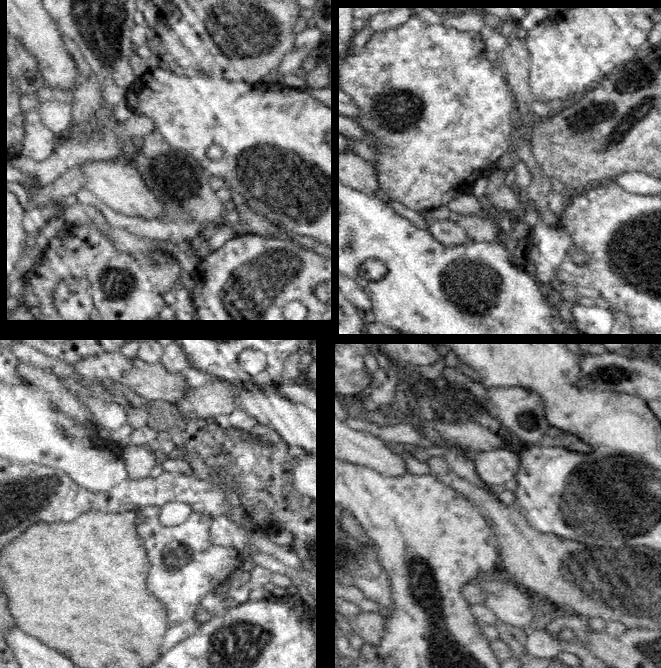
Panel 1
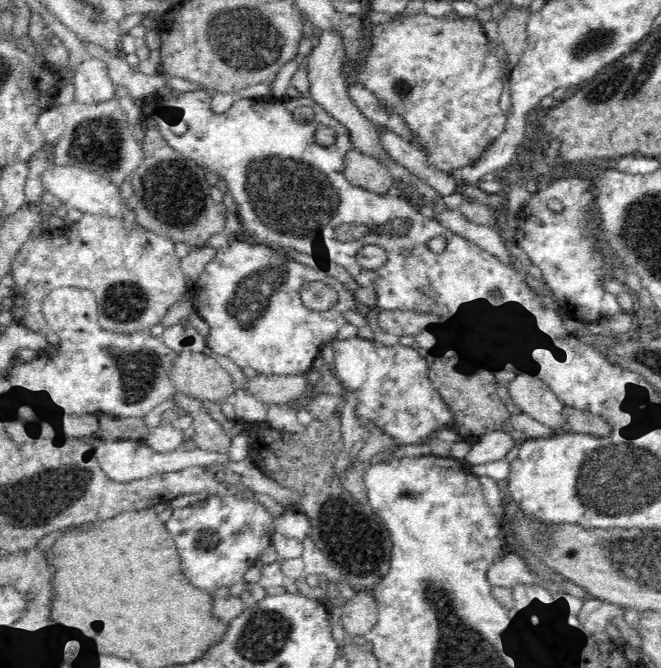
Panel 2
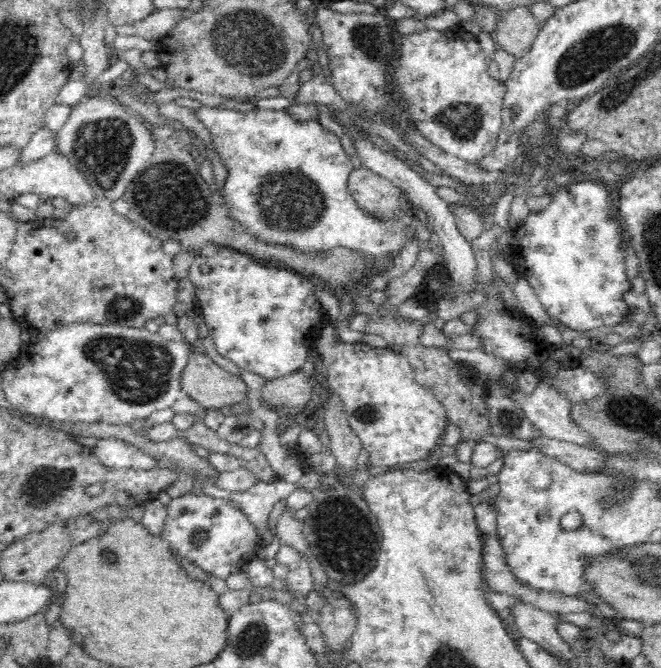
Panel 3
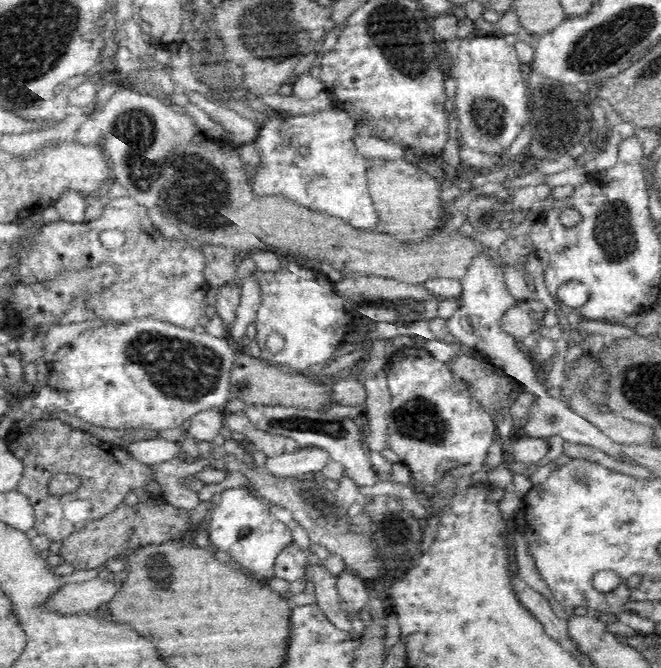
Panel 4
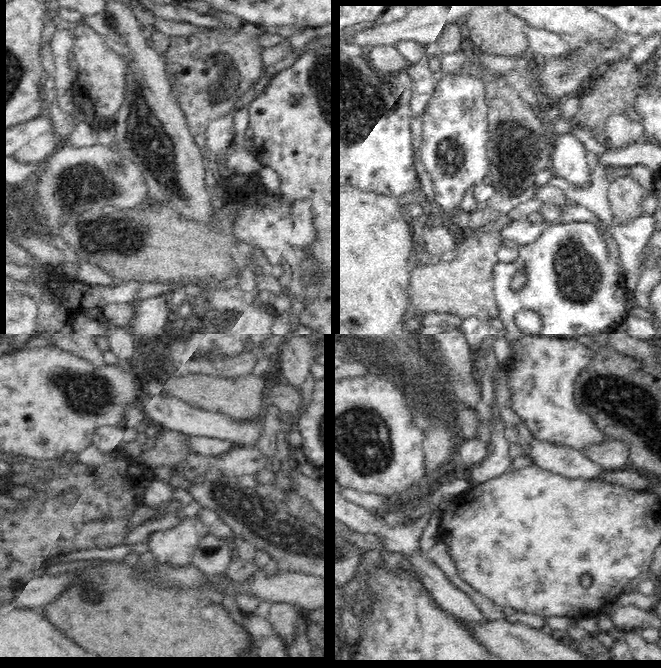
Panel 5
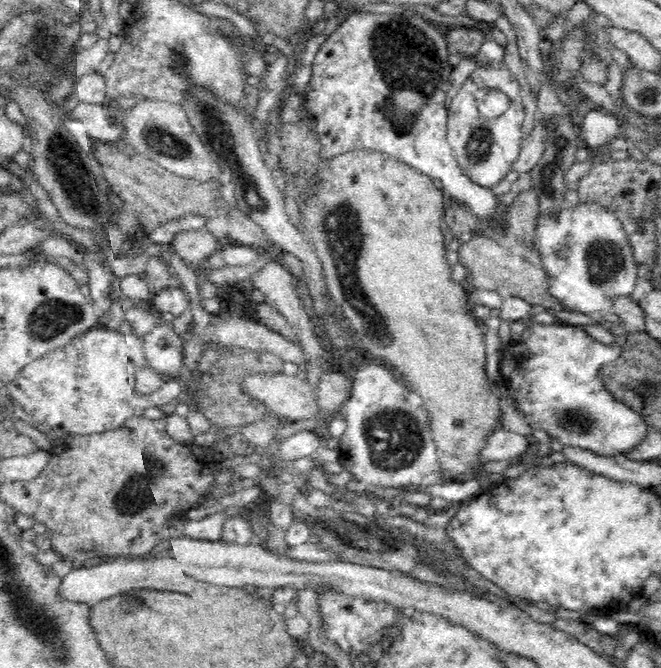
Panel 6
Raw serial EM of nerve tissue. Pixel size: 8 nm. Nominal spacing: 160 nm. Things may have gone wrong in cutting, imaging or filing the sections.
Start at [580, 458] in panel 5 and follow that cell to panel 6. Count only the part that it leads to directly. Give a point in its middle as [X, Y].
[644, 475]

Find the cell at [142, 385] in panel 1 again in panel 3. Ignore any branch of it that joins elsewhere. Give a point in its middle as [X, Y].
[204, 381]

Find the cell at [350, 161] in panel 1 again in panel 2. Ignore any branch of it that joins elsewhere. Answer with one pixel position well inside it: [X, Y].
[368, 174]

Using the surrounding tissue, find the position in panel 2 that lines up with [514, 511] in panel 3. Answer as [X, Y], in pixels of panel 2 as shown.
[524, 502]

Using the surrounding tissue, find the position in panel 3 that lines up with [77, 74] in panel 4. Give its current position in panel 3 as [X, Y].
[61, 83]

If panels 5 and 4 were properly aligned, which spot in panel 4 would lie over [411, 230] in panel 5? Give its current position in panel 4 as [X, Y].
[456, 201]

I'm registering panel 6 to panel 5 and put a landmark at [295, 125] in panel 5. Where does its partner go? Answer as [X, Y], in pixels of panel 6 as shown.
[343, 80]

